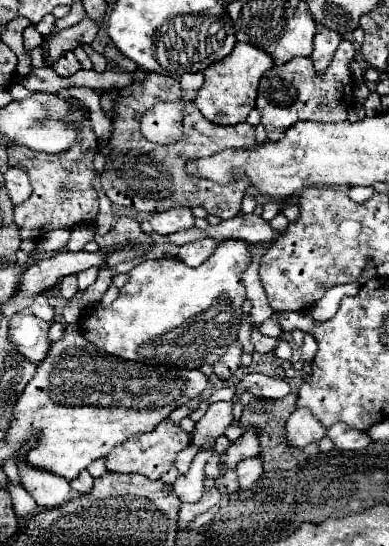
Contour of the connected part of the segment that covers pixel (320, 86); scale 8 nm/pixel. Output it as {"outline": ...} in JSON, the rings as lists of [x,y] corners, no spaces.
{"outline":[[[343,39],[335,51],[329,69],[321,75],[313,71],[313,61],[295,57],[285,65],[271,67],[259,83],[255,109],[261,113],[261,123],[271,141],[283,137],[283,133],[297,121],[345,121],[347,109],[353,103],[353,79],[349,75],[349,63],[355,57],[355,47],[349,39]]]}

